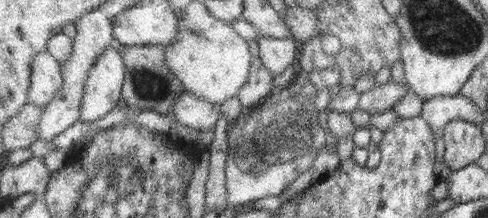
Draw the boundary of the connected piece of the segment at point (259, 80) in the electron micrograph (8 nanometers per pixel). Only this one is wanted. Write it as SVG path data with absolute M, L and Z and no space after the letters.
M260 56L254 57L247 85L244 85L238 95L240 102L245 105L248 111L261 103L264 97L268 97L277 90L274 86L274 75L275 73L272 73L264 65Z

